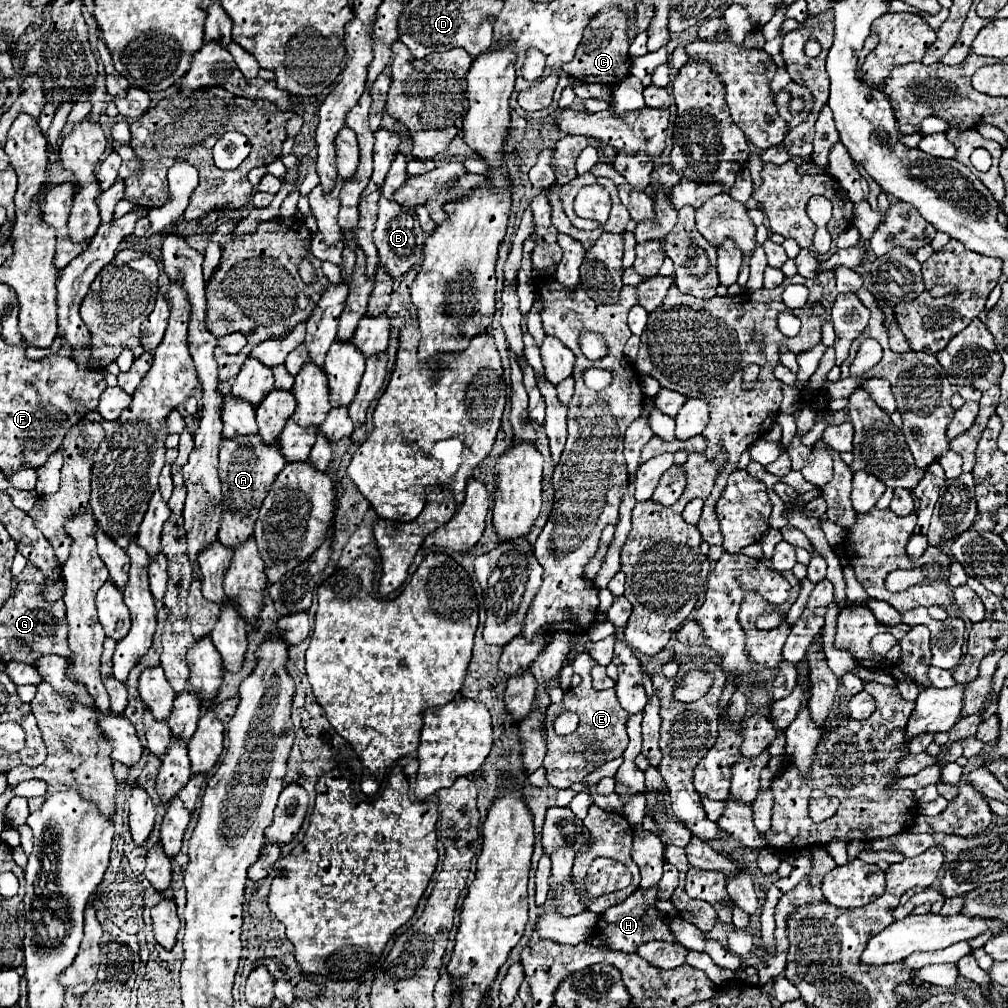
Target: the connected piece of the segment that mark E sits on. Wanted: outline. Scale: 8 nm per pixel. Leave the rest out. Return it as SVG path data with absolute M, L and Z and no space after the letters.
M587 653L577 655L577 659L573 661L573 671L577 675L581 675L581 683L575 689L569 689L563 697L561 707L567 711L573 711L579 715L579 727L575 733L571 735L557 735L553 731L553 717L551 717L551 709L547 713L547 755L543 761L545 767L545 775L551 787L555 789L567 789L573 783L581 783L585 775L589 775L593 769L597 769L599 765L617 759L623 755L623 751L627 749L627 733L625 733L625 721L627 715L615 695L615 689L607 689L607 691L595 691L591 685L591 667L595 663L589 659Z

